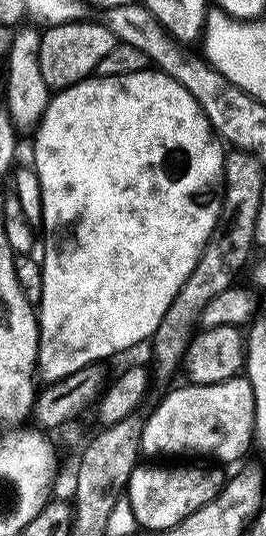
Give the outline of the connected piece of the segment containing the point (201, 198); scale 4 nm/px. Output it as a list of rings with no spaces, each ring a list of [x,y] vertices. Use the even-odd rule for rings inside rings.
[[[151,68],[143,69],[140,73],[123,73],[117,77],[93,75],[69,89],[59,90],[48,102],[37,137],[34,170],[40,177],[40,207],[44,211],[44,223],[48,227],[48,250],[42,256],[42,299],[38,303],[38,365],[45,380],[53,383],[74,375],[88,365],[104,363],[107,357],[112,357],[123,349],[132,349],[139,341],[147,342],[155,333],[158,323],[162,323],[162,315],[166,315],[170,303],[174,303],[182,283],[186,283],[186,279],[194,271],[208,242],[221,224],[222,189],[216,184],[221,184],[224,176],[226,149],[200,102],[183,86],[182,81]]]

